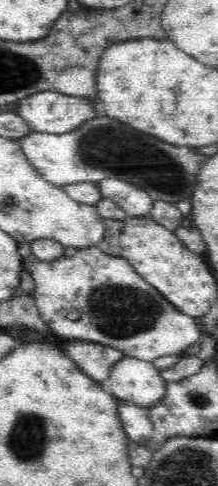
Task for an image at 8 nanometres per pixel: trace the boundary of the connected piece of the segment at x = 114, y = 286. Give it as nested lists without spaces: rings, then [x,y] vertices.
[[[18,242],[18,252],[26,262],[24,267],[30,271],[35,281],[32,296],[39,308],[41,319],[51,329],[52,336],[59,341],[92,341],[118,349],[127,357],[152,362],[164,355],[181,354],[200,338],[196,318],[179,311],[120,255],[113,256],[93,246],[79,249],[70,257],[63,255],[53,261],[41,261],[32,254],[30,244],[25,242]]]

